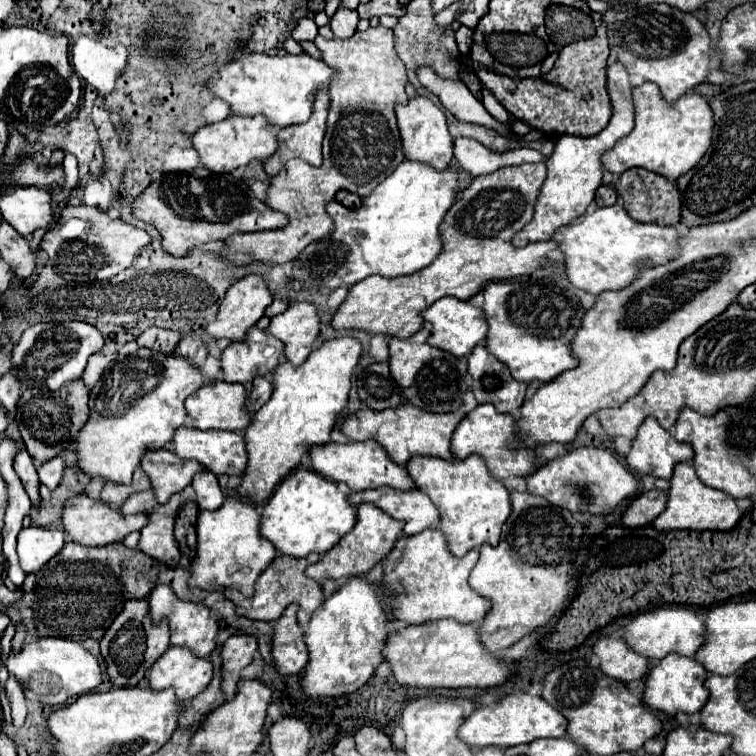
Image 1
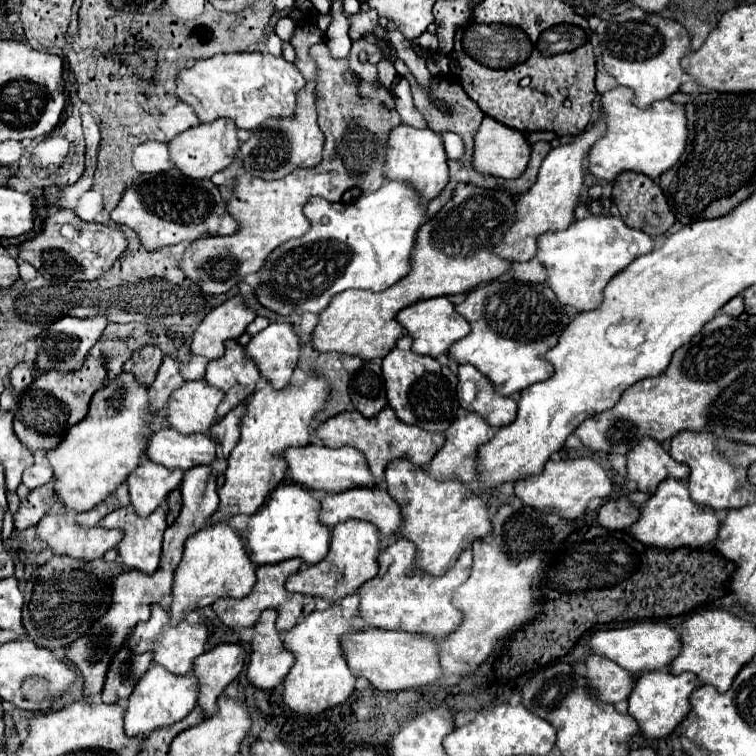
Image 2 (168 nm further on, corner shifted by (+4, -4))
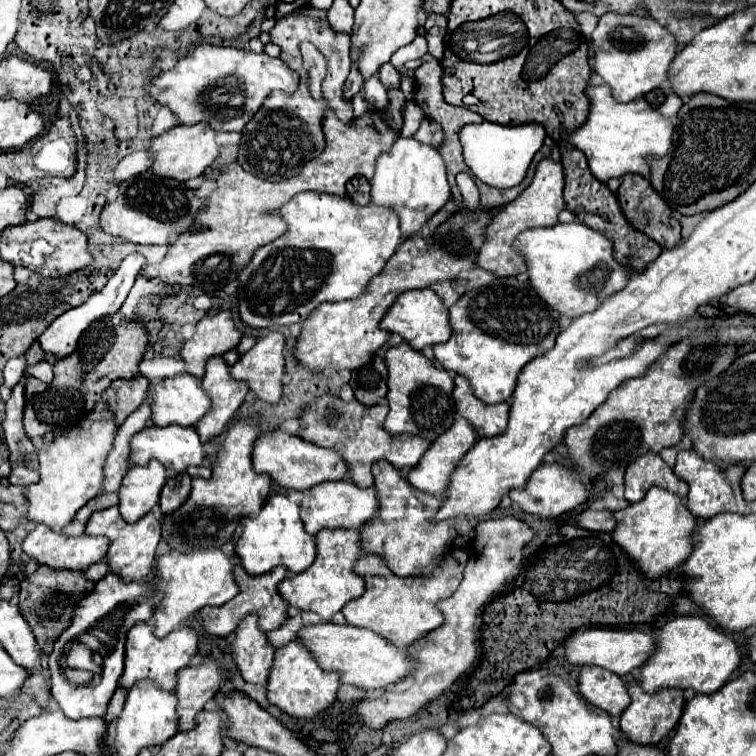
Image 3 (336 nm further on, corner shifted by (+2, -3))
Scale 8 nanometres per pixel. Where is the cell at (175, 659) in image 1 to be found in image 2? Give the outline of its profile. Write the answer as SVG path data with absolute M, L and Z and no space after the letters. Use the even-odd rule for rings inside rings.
M153 663L129 697L125 713L127 735L149 735L157 727L167 727L181 721L195 707L197 697L199 697L199 683L195 675L175 677L173 673L167 673L167 669L163 669L161 665Z

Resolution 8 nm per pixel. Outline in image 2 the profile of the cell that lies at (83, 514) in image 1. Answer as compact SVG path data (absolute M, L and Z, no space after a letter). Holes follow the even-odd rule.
M67 513L45 515L37 523L37 537L43 539L55 555L69 555L85 561L103 557L105 551L117 547L123 539L119 529L105 529L99 525L83 529L77 521L69 521Z

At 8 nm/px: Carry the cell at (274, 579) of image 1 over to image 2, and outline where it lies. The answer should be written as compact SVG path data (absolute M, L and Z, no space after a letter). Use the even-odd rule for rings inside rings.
M287 559L287 561L281 561L281 563L275 563L275 565L263 565L257 569L257 583L253 587L253 591L243 597L243 599L219 599L215 601L211 607L213 611L217 613L217 617L221 619L223 625L231 627L231 629L241 629L241 627L253 627L255 621L259 621L261 613L265 609L277 609L279 611L279 617L277 617L277 629L283 633L283 631L289 631L293 629L293 625L299 621L301 617L301 611L303 611L303 601L305 601L305 595L301 593L291 593L285 589L285 581L297 573L301 569L301 559Z

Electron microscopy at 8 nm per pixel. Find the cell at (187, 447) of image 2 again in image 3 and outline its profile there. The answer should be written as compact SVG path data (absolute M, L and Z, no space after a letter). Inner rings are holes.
M171 424L165 428L149 426L149 428L143 428L141 432L137 432L137 436L133 436L129 460L131 460L131 464L145 466L153 458L165 466L169 476L181 474L181 472L185 472L187 466L199 466L203 462L203 444L201 444L195 428L183 428L179 424Z

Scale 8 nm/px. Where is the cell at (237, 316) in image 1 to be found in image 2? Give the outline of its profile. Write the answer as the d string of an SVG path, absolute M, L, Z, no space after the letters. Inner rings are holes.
M241 295L229 297L201 321L193 335L191 353L207 359L223 357L225 341L241 337L255 317L255 311L243 303Z

